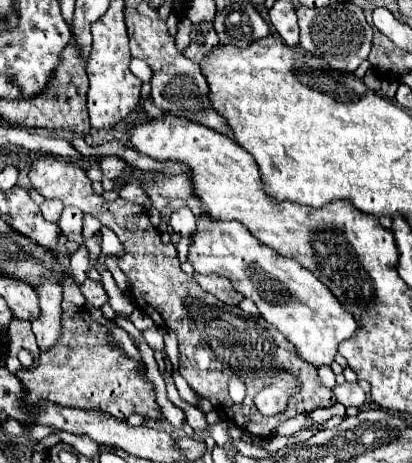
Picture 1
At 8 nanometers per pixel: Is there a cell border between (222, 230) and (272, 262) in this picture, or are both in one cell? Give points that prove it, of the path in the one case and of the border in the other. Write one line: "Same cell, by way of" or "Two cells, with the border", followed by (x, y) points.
Same cell, by way of (248, 242)

